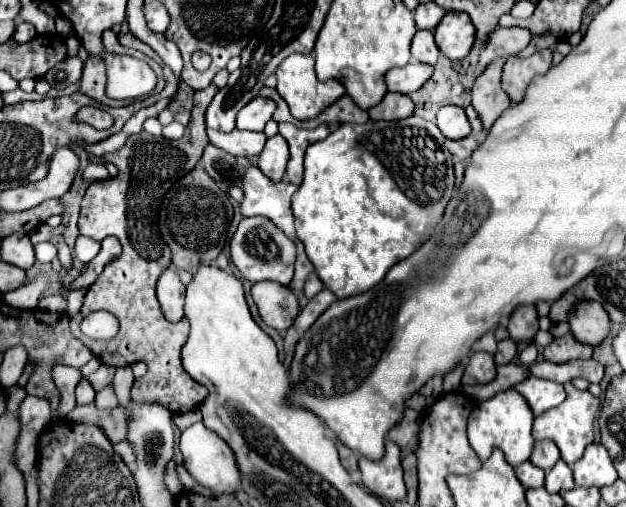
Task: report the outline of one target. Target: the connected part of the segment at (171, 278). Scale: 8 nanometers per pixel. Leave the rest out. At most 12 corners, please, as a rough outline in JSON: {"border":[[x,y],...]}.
{"border":[[170,267],[158,279],[164,317],[184,317],[184,283]]}

